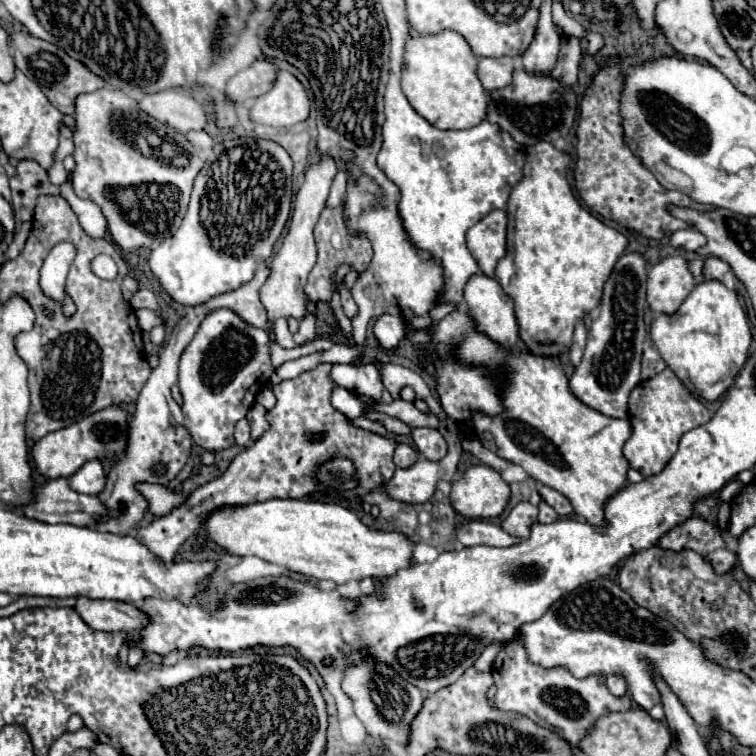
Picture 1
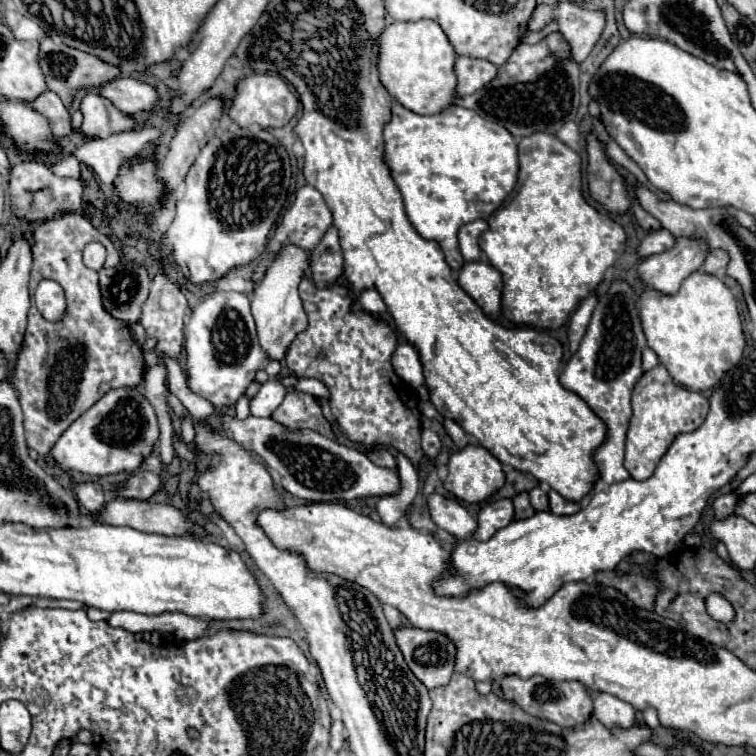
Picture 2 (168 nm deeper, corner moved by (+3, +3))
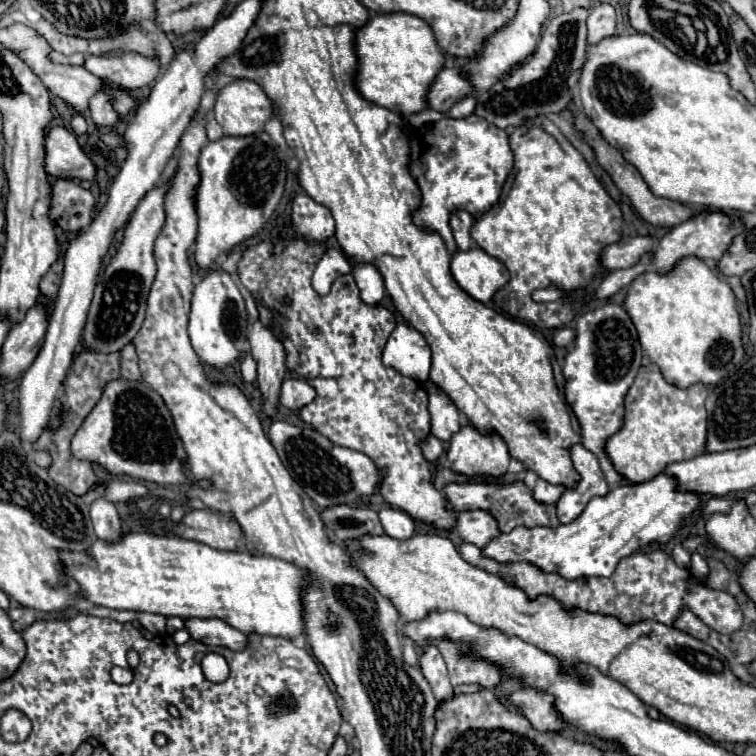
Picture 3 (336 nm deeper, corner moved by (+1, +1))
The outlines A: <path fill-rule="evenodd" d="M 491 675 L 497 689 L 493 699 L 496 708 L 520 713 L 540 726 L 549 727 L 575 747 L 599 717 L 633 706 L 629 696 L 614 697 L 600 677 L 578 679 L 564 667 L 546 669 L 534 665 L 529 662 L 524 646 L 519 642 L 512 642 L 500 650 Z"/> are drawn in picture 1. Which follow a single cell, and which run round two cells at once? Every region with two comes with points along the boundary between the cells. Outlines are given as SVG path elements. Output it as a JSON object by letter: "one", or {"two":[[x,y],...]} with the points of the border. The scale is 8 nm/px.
{"A":"one"}

